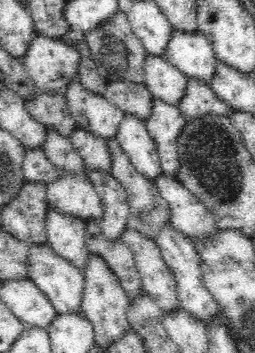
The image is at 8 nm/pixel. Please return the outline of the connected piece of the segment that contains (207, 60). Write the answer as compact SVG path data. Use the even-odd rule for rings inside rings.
M172 28L163 56L186 77L211 84L217 57L211 43L201 31L185 34Z

